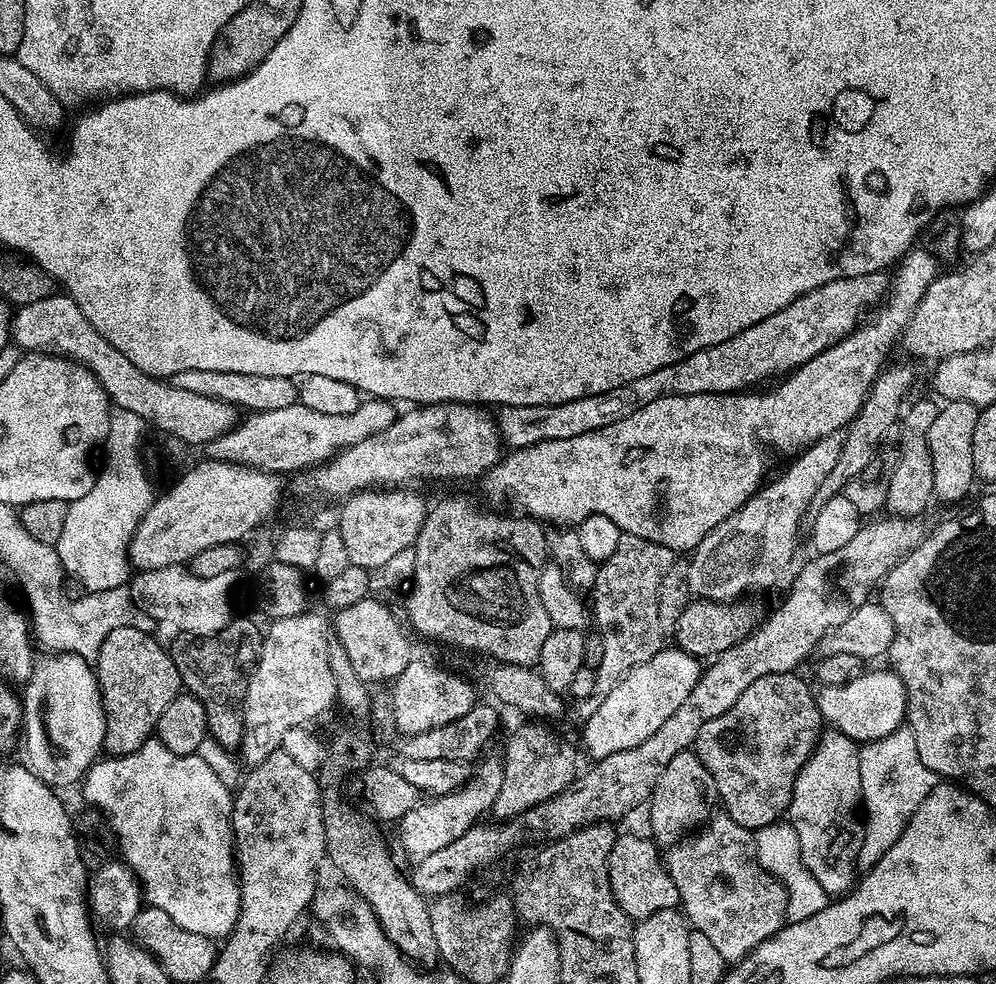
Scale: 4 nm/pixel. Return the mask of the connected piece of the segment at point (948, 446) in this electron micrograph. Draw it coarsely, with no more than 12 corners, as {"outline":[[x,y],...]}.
{"outline":[[947,401],[930,426],[935,499],[956,504],[976,480],[980,409]]}

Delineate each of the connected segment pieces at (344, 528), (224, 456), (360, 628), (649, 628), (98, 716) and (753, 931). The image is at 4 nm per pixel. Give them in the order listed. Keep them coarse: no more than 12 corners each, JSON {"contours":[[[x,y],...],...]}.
{"contours":[[[400,486],[347,497],[336,529],[374,572],[415,544],[426,503]],[[391,400],[354,414],[299,402],[245,415],[209,460],[311,470],[396,421]],[[375,598],[335,613],[358,678],[391,682],[413,660],[409,633]],[[621,535],[590,593],[602,662],[580,718],[658,643],[674,554]],[[33,661],[21,695],[26,763],[55,788],[104,745],[95,669]],[[727,812],[671,845],[679,907],[726,962],[786,923],[788,891]]]}

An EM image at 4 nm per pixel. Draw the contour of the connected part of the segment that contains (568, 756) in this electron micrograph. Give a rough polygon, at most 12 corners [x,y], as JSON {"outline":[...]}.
{"outline":[[530,720],[508,738],[493,817],[515,819],[578,775],[573,746]]}

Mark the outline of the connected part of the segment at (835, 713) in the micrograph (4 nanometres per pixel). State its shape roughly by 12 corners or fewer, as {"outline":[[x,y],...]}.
{"outline":[[890,668],[819,687],[821,717],[858,744],[900,728],[908,695]]}

